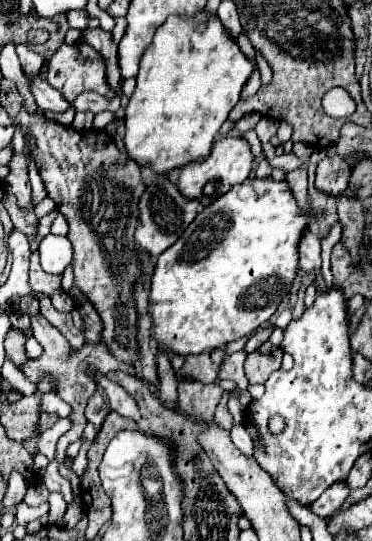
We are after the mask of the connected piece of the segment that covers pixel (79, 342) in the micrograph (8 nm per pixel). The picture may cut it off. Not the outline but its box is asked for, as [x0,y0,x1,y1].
[39,294,85,352]

